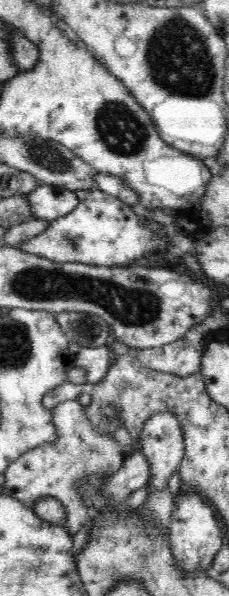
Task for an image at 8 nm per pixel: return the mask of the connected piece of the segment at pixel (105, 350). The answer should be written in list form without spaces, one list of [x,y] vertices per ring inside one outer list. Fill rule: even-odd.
[[[70,342],[68,349],[71,354],[71,364],[86,369],[88,383],[100,382],[107,375],[114,360],[108,344],[100,348],[84,348]]]

